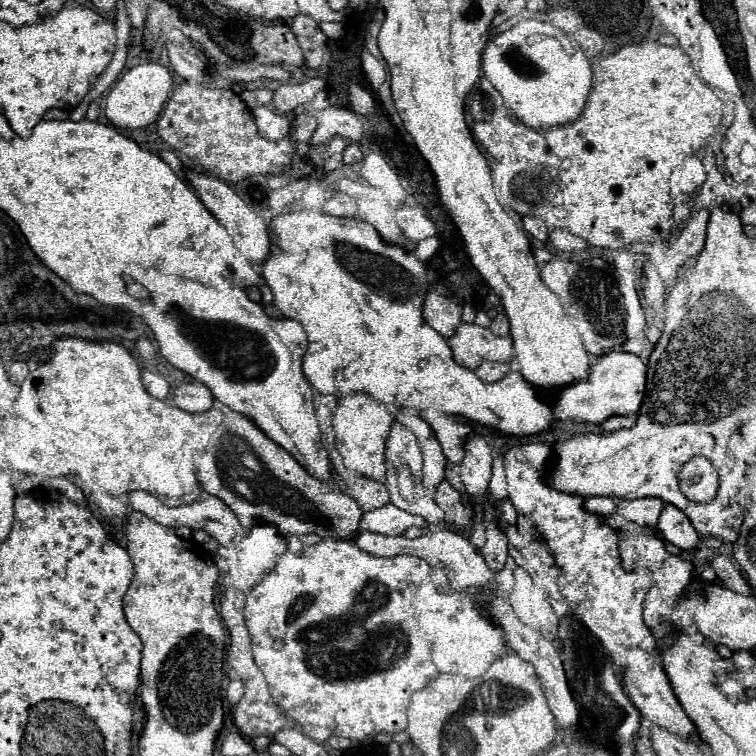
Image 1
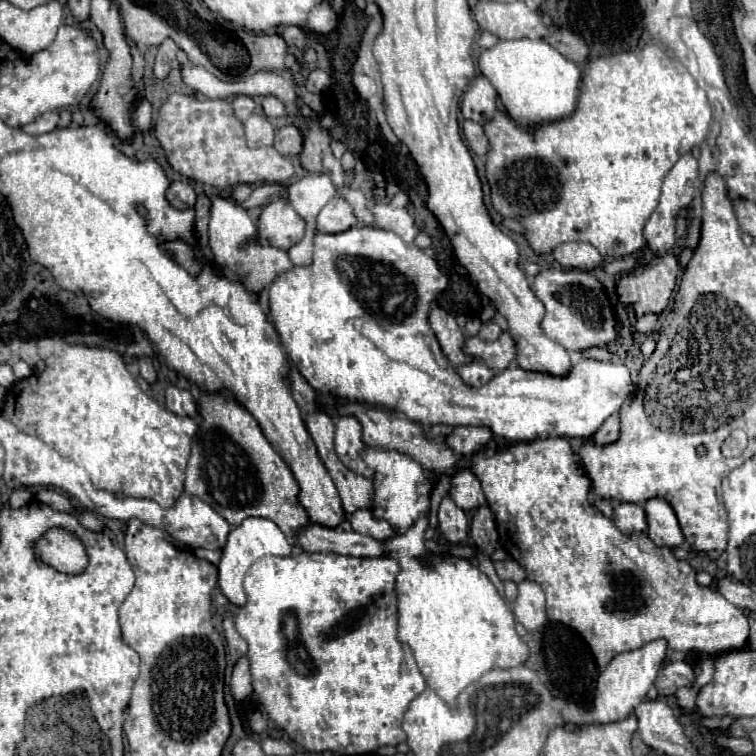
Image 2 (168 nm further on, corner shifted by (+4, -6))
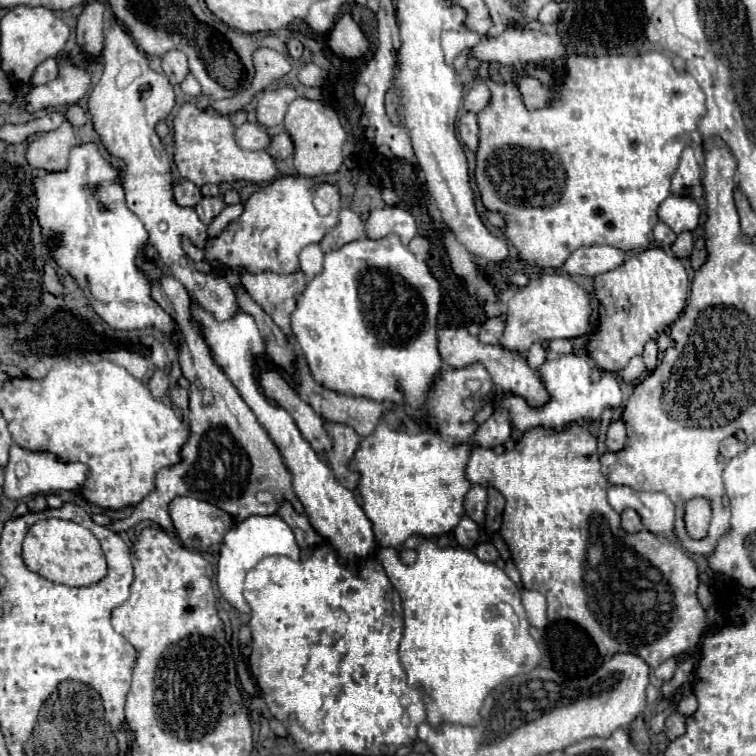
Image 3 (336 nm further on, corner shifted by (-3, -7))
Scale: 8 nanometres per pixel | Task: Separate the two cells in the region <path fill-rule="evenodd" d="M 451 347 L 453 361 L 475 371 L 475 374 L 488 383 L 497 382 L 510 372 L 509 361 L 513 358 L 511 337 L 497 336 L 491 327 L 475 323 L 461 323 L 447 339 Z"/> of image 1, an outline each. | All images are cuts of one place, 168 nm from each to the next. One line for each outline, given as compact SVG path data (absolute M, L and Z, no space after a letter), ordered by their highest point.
M461 323L447 339L453 361L475 371L485 361L509 362L513 358L511 337L497 336L491 327Z
M485 361L475 369L475 374L488 383L497 382L510 372L508 362Z

